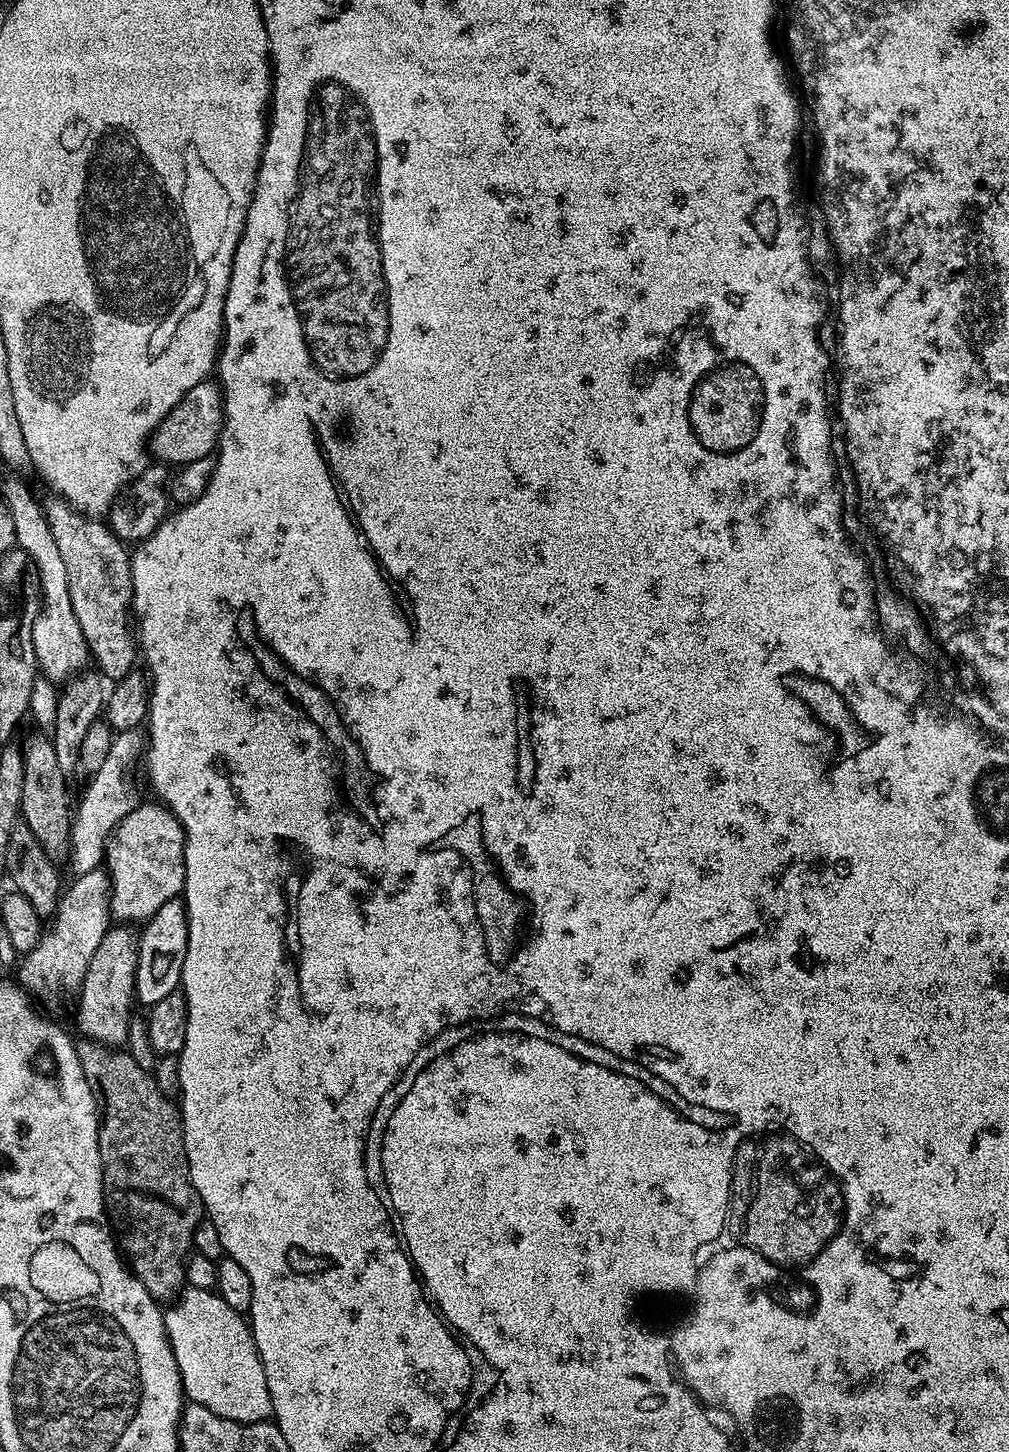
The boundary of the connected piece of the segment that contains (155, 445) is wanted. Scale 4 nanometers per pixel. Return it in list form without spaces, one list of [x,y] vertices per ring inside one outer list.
[[[211,379],[203,380],[201,384],[194,386],[194,390],[190,390],[182,397],[178,406],[174,406],[174,410],[170,410],[170,414],[166,418],[162,418],[160,425],[152,431],[150,437],[151,455],[153,452],[156,455],[155,459],[165,466],[189,464],[198,462],[198,458],[212,456],[218,448],[220,431],[224,428],[224,418],[224,394],[220,391],[219,383],[213,382]]]

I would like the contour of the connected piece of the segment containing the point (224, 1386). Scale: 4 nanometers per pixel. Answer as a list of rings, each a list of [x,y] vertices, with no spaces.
[[[185,1287],[179,1293],[177,1304],[163,1309],[164,1333],[168,1336],[168,1345],[176,1359],[180,1371],[182,1392],[193,1404],[206,1406],[214,1414],[222,1418],[230,1418],[239,1424],[259,1424],[272,1416],[272,1399],[266,1386],[268,1369],[262,1366],[260,1353],[256,1351],[256,1343],[252,1337],[249,1321],[234,1306],[226,1306],[220,1293],[206,1289]]]

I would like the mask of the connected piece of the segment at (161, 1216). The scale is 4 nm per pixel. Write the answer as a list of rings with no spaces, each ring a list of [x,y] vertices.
[[[91,1042],[81,1043],[78,1048],[80,1054],[80,1065],[84,1071],[86,1082],[90,1082],[90,1090],[96,1095],[97,1101],[102,1102],[100,1112],[100,1129],[98,1130],[98,1146],[102,1158],[102,1178],[104,1179],[104,1206],[109,1221],[114,1229],[114,1235],[118,1241],[118,1247],[125,1257],[130,1261],[130,1267],[140,1281],[142,1286],[151,1296],[163,1298],[173,1296],[185,1287],[185,1263],[189,1254],[193,1251],[192,1231],[198,1226],[198,1222],[205,1219],[204,1202],[196,1192],[196,1186],[188,1177],[188,1159],[186,1158],[186,1144],[184,1143],[184,1121],[181,1117],[179,1107],[171,1099],[165,1097],[156,1085],[153,1073],[147,1068],[138,1066],[134,1058],[124,1050],[109,1050],[101,1044]]]

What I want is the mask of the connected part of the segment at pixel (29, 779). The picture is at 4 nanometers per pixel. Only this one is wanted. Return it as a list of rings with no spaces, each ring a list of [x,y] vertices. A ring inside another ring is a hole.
[[[35,730],[22,740],[24,765],[22,766],[22,802],[20,813],[23,821],[34,830],[34,836],[42,842],[49,856],[67,853],[68,839],[72,833],[73,805],[68,805],[68,780],[60,765],[60,756],[52,745],[52,740],[43,731]],[[44,735],[44,736],[43,736]]]

